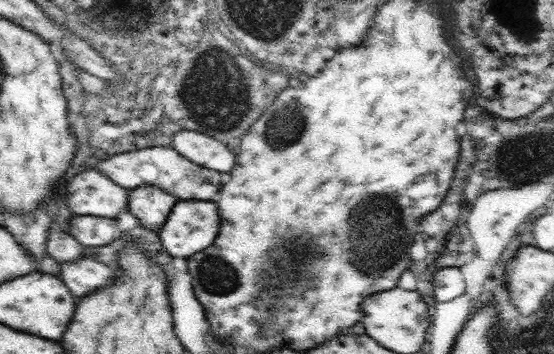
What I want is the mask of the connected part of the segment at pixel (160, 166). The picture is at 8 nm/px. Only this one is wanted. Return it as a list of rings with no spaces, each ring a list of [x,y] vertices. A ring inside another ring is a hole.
[[[152,147],[138,149],[130,153],[118,153],[110,159],[98,162],[96,171],[107,175],[116,185],[128,191],[144,185],[155,186],[175,195],[178,200],[200,199],[215,201],[222,186],[221,172],[198,166],[189,158],[183,157],[172,147]]]

